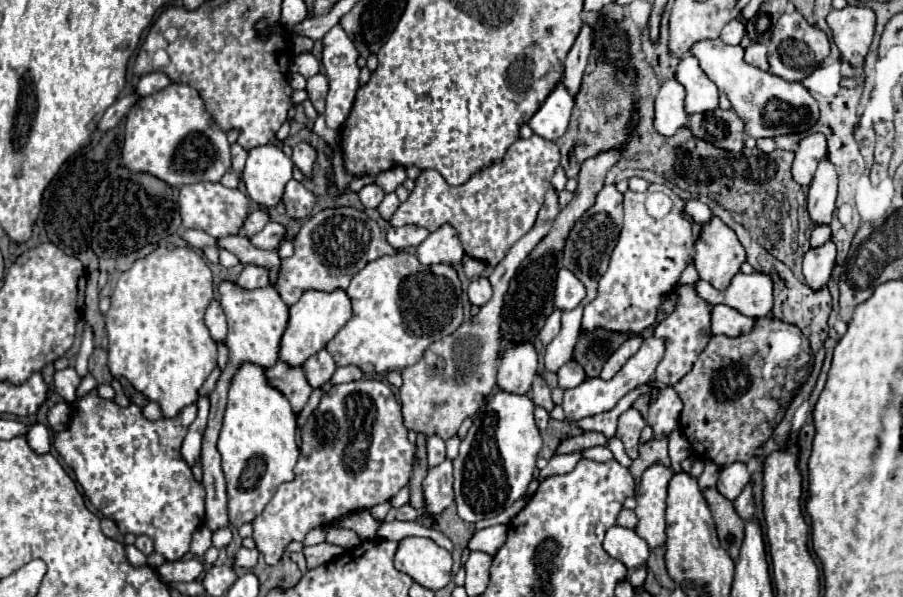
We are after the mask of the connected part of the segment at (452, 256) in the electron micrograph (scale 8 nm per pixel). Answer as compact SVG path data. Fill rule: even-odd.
M446 224L432 232L418 248L416 258L430 266L430 264L458 264L464 256L462 244L458 242L458 232Z

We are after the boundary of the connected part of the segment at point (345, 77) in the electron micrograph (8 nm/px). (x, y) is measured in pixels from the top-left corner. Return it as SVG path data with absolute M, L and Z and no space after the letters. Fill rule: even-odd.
M336 24L324 38L322 38L322 65L326 68L326 76L328 76L328 82L330 82L330 90L328 90L328 96L326 96L326 124L328 128L332 130L338 130L344 120L348 118L350 114L350 108L352 108L352 102L354 102L354 94L358 90L358 74L360 74L360 68L356 64L358 60L358 50L354 46L354 42L348 38L348 34L344 32L344 28L340 24Z

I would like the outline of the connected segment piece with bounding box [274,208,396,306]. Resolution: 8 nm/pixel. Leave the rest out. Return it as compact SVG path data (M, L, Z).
M328 208L314 214L294 238L294 256L284 258L274 282L274 290L280 298L292 306L306 290L346 290L352 276L356 276L368 262L396 254L396 250L380 234L380 228L364 212L356 208Z

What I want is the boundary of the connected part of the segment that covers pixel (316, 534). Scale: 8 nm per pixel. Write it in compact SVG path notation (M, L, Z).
M320 526L320 528L310 530L310 534L306 534L306 538L304 538L304 546L314 546L314 544L324 542L326 540L326 532L328 532L326 526Z

